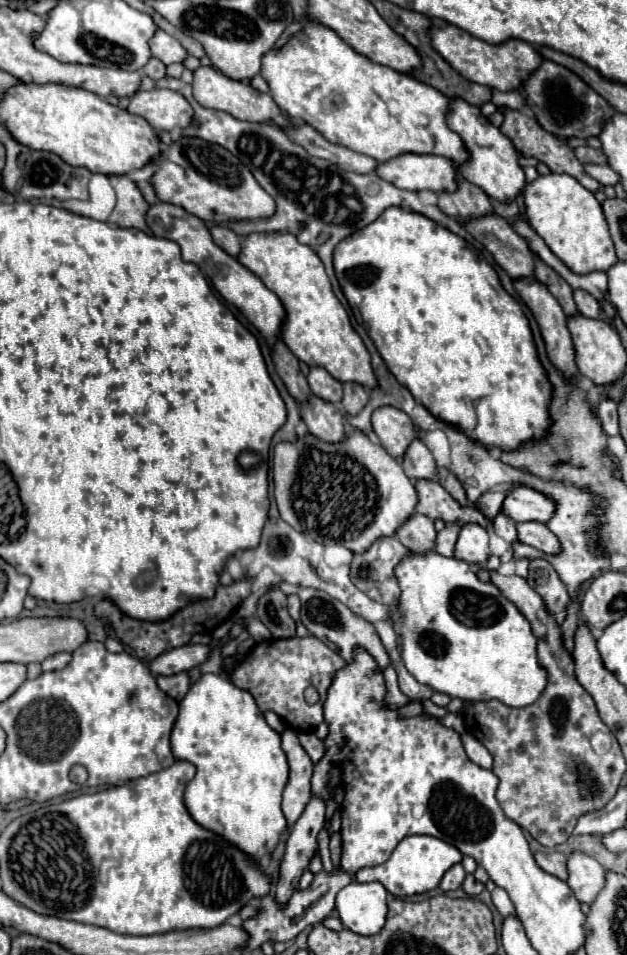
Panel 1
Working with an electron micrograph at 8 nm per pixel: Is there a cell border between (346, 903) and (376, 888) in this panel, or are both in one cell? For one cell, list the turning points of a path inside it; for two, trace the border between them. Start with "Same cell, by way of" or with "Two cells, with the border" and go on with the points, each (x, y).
Same cell, by way of (352, 895)

